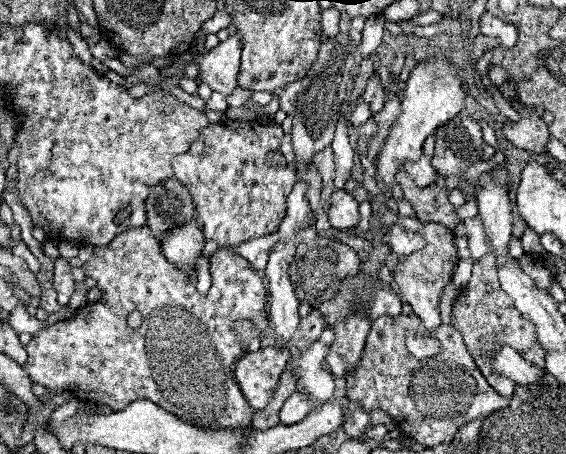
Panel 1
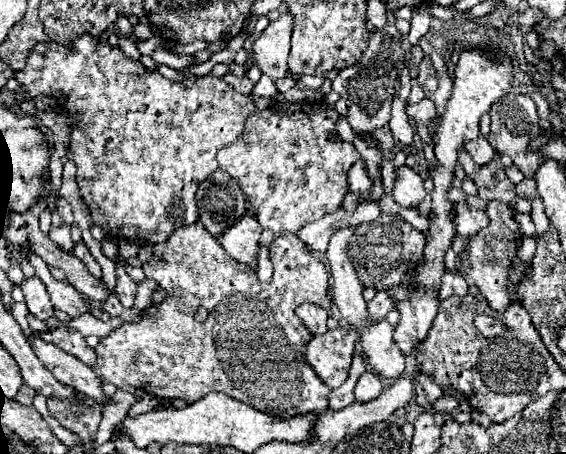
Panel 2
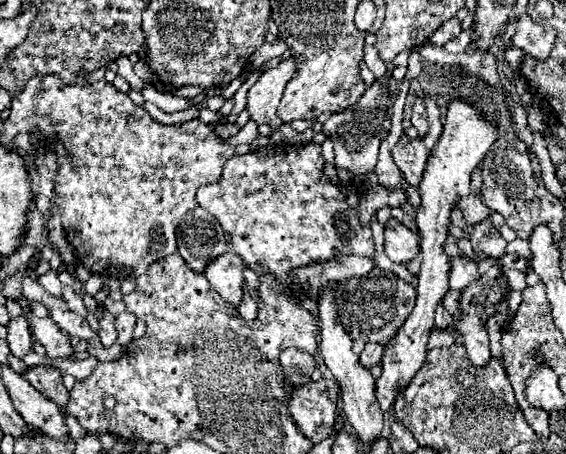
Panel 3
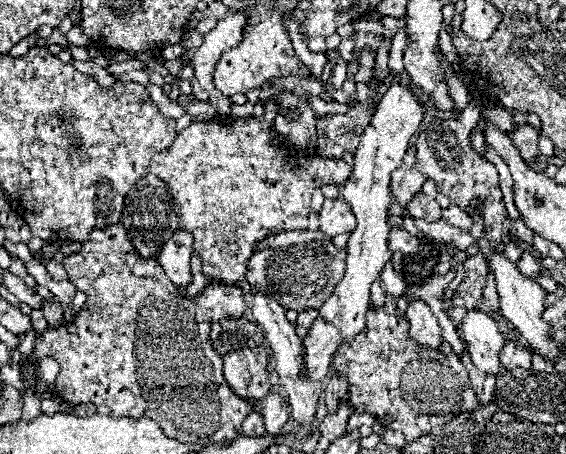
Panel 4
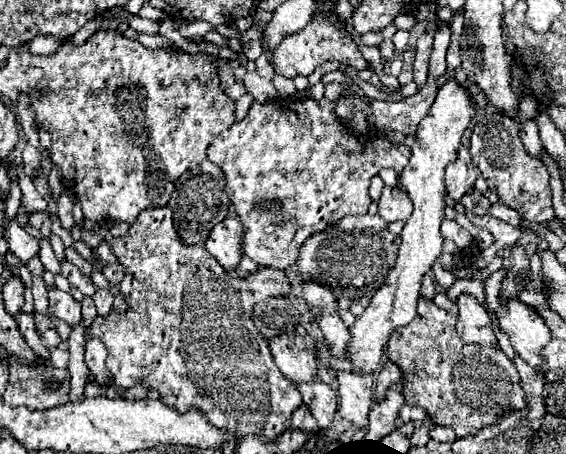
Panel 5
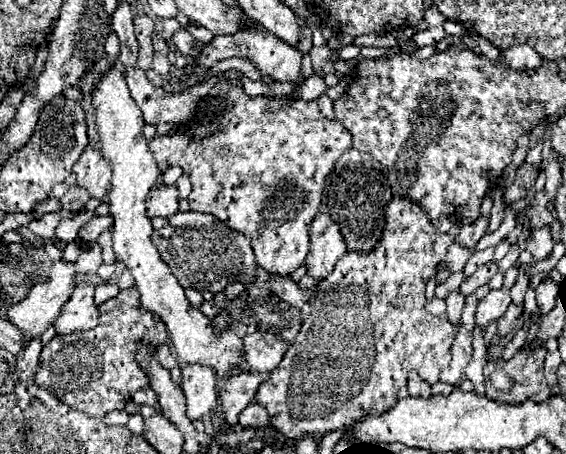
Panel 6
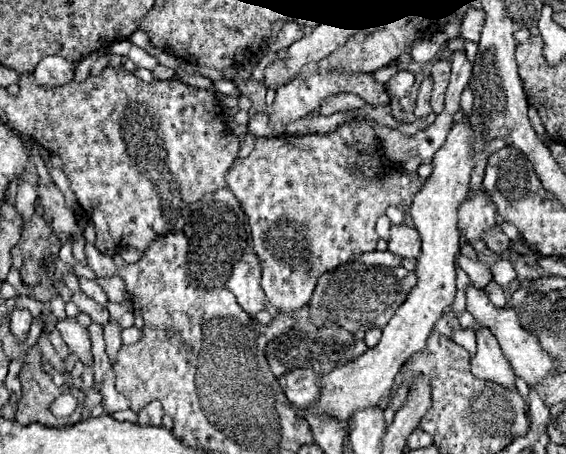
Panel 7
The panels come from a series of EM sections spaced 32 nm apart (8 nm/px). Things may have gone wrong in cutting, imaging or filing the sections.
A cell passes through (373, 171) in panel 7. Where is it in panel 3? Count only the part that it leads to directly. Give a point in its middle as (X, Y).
(271, 200)

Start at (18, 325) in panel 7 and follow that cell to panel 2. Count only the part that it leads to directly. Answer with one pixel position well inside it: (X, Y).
(37, 299)

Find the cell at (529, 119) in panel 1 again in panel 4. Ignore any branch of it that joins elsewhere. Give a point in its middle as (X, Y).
(525, 138)

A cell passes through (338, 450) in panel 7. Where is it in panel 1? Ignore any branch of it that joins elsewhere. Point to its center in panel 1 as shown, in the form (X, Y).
(299, 405)

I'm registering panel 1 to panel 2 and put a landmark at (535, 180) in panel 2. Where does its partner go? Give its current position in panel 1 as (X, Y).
(476, 206)

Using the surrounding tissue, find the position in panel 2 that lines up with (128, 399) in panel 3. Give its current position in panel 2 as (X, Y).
(152, 358)

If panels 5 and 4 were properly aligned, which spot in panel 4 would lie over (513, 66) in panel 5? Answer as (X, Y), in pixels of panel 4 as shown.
(454, 74)

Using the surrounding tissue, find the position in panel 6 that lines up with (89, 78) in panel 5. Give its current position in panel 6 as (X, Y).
(476, 85)

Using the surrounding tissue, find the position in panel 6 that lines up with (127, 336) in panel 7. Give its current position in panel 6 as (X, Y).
(440, 308)

